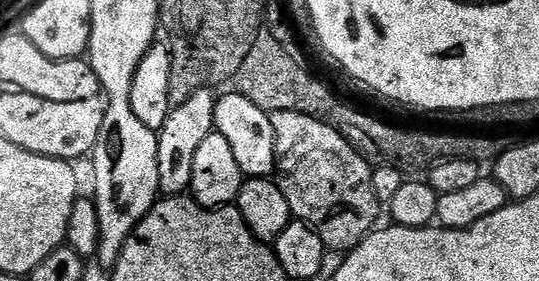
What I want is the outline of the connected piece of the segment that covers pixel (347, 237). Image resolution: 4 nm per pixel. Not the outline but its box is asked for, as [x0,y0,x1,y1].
[270,111,383,253]

